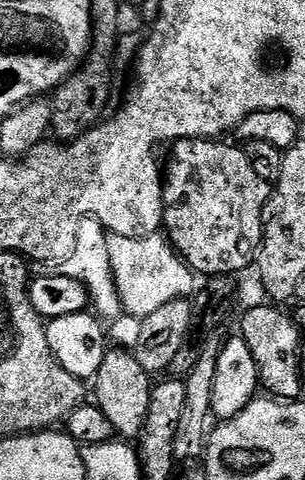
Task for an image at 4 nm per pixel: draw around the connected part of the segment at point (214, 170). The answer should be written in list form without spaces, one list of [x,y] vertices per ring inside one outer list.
[[[180,138],[170,147],[171,159],[165,162],[165,177],[161,182],[161,213],[165,227],[166,237],[196,275],[209,274],[208,276],[233,276],[238,270],[243,270],[247,265],[256,261],[259,248],[263,244],[263,209],[267,206],[267,199],[271,197],[272,187],[261,175],[255,171],[253,163],[247,159],[247,154],[238,145],[226,146],[223,140],[208,140],[206,138]]]

